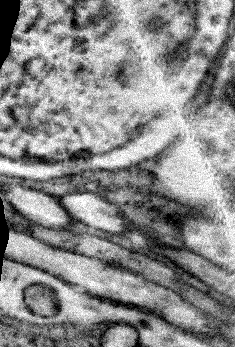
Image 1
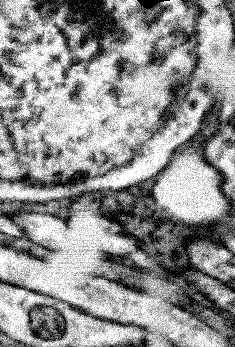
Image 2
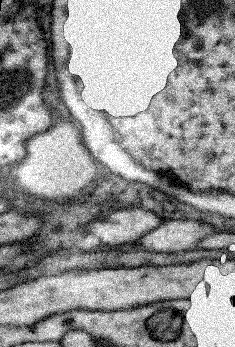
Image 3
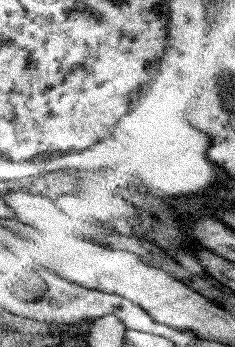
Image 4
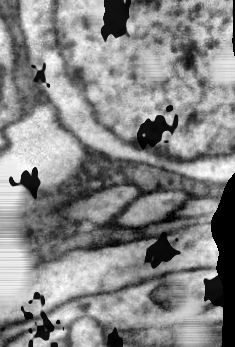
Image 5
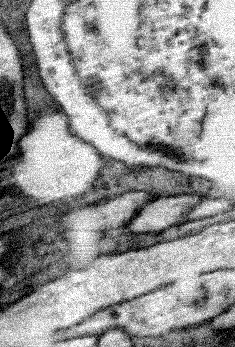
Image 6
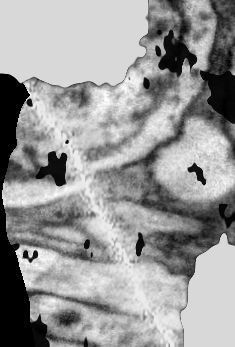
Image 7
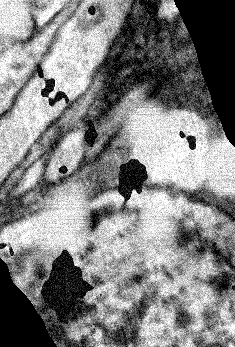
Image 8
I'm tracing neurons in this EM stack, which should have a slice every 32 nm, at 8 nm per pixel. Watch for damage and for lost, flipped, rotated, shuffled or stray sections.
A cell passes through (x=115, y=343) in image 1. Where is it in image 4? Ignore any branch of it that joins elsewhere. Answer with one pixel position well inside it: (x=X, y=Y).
(x=106, y=333)

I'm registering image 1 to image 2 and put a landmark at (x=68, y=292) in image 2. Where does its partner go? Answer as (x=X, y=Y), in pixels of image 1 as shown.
(x=65, y=270)

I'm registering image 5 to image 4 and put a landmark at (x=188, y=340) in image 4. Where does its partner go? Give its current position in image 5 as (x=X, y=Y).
(x=7, y=331)

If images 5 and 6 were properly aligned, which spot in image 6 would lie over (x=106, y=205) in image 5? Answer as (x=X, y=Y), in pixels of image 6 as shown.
(x=128, y=211)

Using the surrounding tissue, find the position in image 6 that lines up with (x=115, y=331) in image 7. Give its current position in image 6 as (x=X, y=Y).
(x=148, y=311)

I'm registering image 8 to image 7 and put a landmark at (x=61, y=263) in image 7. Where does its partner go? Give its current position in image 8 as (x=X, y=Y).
(x=2, y=163)

